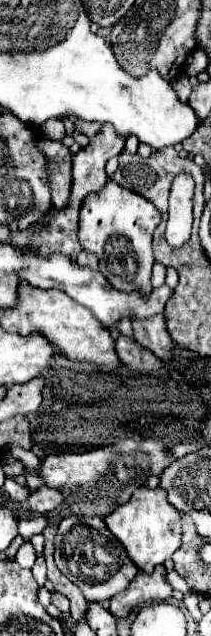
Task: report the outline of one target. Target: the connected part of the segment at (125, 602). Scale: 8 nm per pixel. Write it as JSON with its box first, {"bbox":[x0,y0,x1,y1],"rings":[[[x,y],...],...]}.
{"bbox":[110,565,172,619],"rings":[[[158,565],[154,573],[138,573],[134,581],[128,585],[126,591],[118,593],[110,599],[110,613],[116,619],[124,619],[130,609],[142,605],[142,603],[154,603],[154,601],[166,601],[172,597],[172,587],[166,581],[166,569],[164,565]]]}

